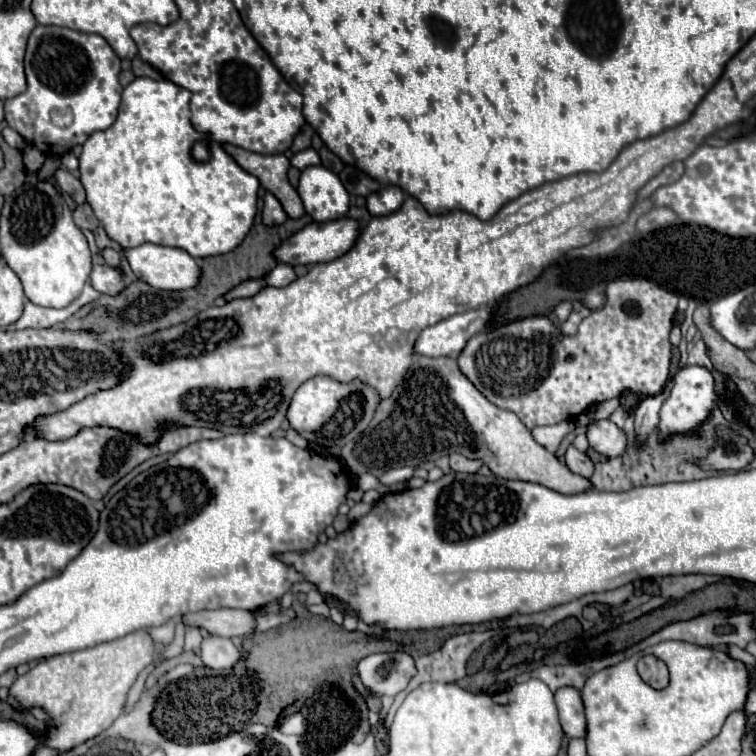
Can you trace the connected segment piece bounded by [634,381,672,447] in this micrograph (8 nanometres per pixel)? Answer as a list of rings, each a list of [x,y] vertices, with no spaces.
[[[672,381],[664,387],[662,393],[642,399],[642,403],[638,405],[638,409],[634,411],[634,425],[636,425],[634,431],[636,431],[638,445],[640,445],[640,447],[646,445],[650,433],[656,429],[656,425],[658,425],[658,411],[660,411],[660,405],[664,403],[664,399],[666,399],[668,393],[670,393],[670,387],[672,387]]]

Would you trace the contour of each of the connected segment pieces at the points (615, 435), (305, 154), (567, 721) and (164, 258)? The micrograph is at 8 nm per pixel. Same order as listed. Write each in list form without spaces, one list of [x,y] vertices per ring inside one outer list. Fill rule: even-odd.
[[[608,419],[590,425],[590,429],[588,429],[586,435],[588,435],[590,447],[592,447],[594,451],[598,451],[600,455],[618,457],[618,455],[624,453],[626,437],[624,437],[624,433],[622,433],[618,427],[614,427],[614,423],[608,421]]]
[[[304,149],[304,151],[300,151],[300,153],[296,153],[292,159],[290,159],[290,163],[296,167],[296,169],[306,169],[306,167],[312,167],[312,165],[320,165],[320,157],[318,157],[318,153],[314,151],[314,149]]]
[[[562,687],[554,693],[554,701],[560,715],[560,725],[566,737],[578,739],[586,735],[586,719],[580,691],[574,687]]]
[[[144,243],[140,247],[134,247],[134,249],[128,249],[124,251],[126,257],[128,257],[128,263],[134,271],[134,275],[152,285],[152,287],[158,287],[158,289],[164,289],[164,291],[182,291],[182,289],[192,289],[198,285],[200,281],[200,265],[198,261],[188,255],[186,251],[182,249],[176,249],[176,247],[162,247],[162,245],[154,245],[154,243]]]

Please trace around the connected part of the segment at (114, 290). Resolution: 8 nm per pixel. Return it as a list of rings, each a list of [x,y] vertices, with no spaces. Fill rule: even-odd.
[[[94,265],[90,273],[90,281],[92,281],[92,287],[104,295],[118,295],[118,291],[126,287],[126,281],[120,275],[120,271],[116,271],[110,265]]]

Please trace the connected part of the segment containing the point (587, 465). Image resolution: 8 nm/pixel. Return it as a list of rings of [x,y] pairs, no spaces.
[[[572,445],[566,451],[566,465],[572,473],[578,473],[582,477],[592,477],[592,473],[594,473],[594,463],[588,459],[588,455],[580,453]]]

